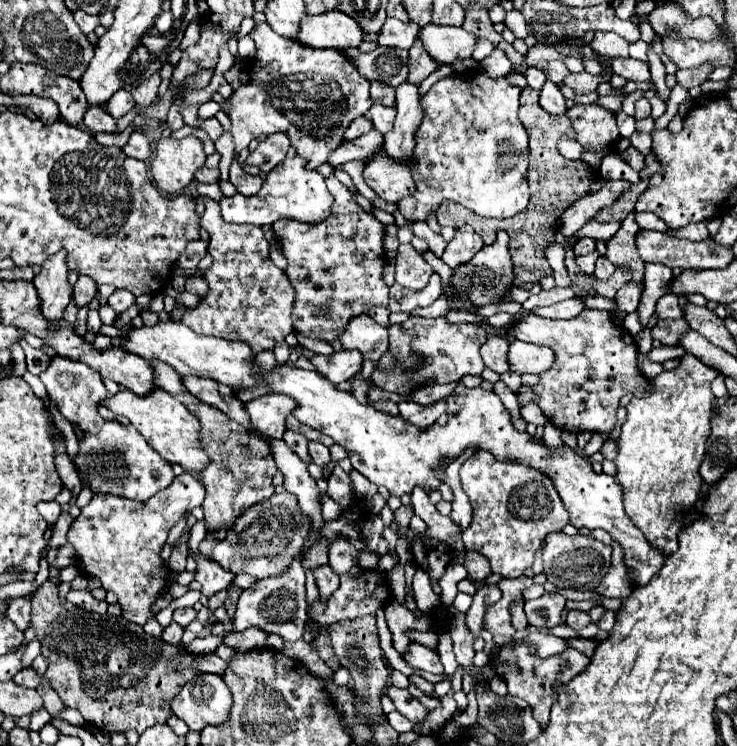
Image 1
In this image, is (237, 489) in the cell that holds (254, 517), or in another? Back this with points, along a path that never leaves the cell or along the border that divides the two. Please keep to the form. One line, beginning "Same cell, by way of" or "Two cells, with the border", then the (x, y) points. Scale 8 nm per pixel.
Two cells, with the border (208, 531), (218, 532), (218, 537), (224, 537), (224, 533), (247, 508), (254, 507), (255, 504), (268, 500), (275, 493)

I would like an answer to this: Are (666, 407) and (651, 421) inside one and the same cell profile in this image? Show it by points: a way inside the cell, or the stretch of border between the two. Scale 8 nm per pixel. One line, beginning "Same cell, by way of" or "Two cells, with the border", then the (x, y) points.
Same cell, by way of (658, 415)

